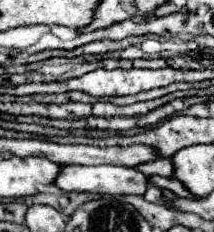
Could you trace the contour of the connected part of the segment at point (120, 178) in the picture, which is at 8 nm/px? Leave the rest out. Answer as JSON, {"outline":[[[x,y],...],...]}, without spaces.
{"outline":[[[67,164],[61,166],[55,182],[63,192],[97,192],[97,194],[139,194],[147,190],[147,176],[135,168],[125,166],[79,166]]]}

